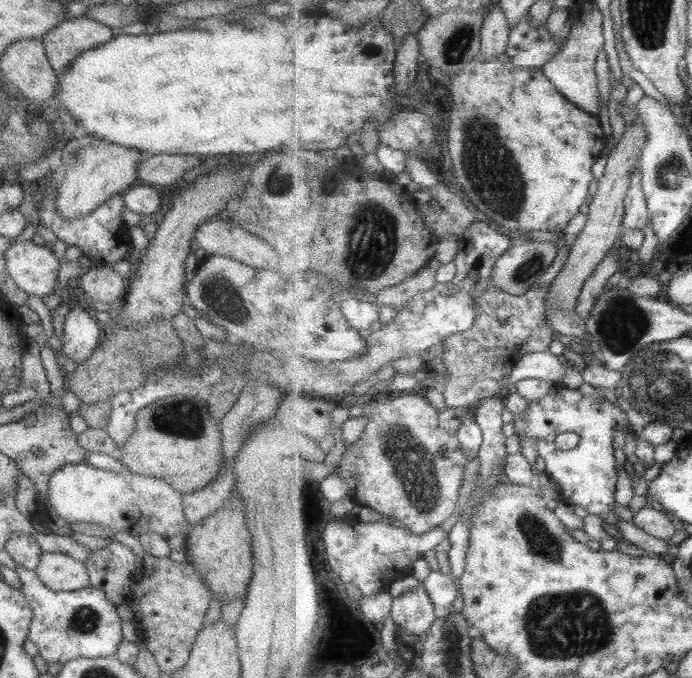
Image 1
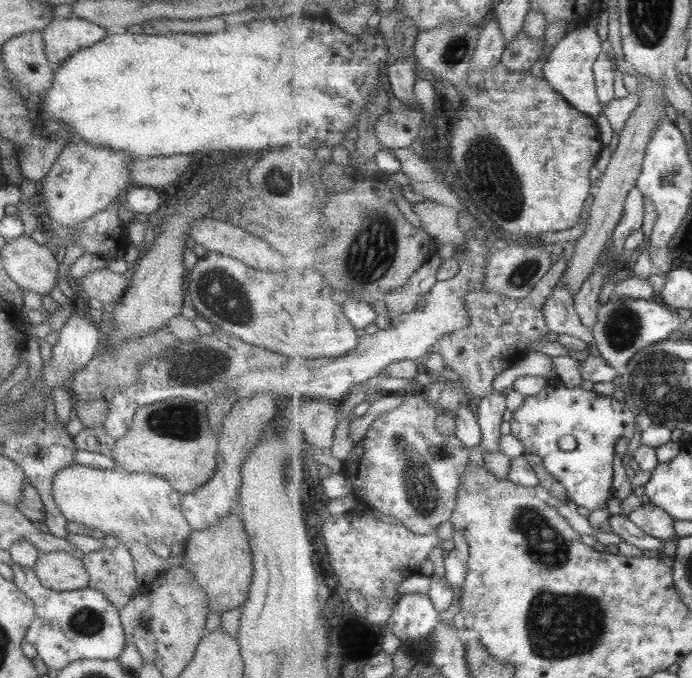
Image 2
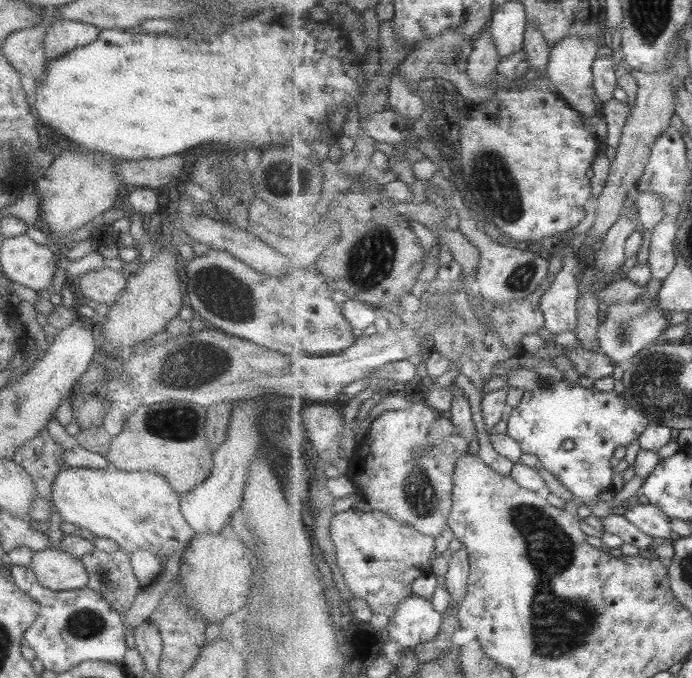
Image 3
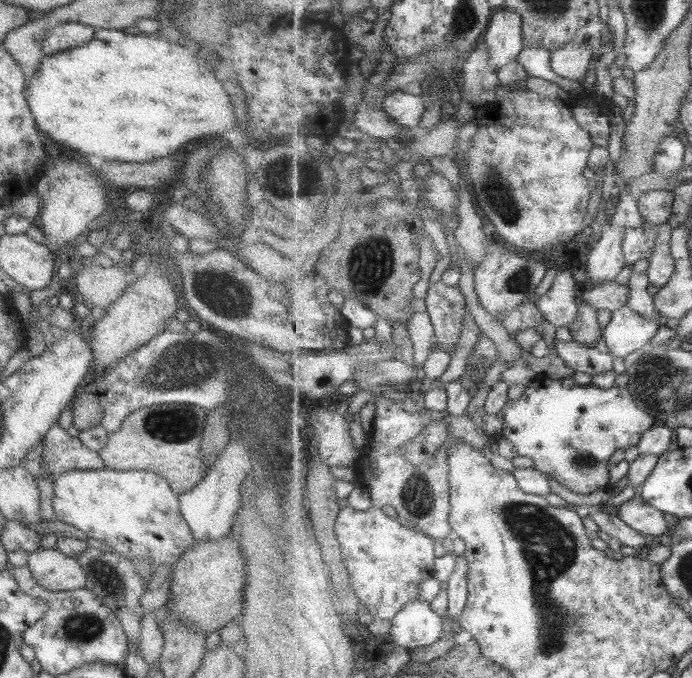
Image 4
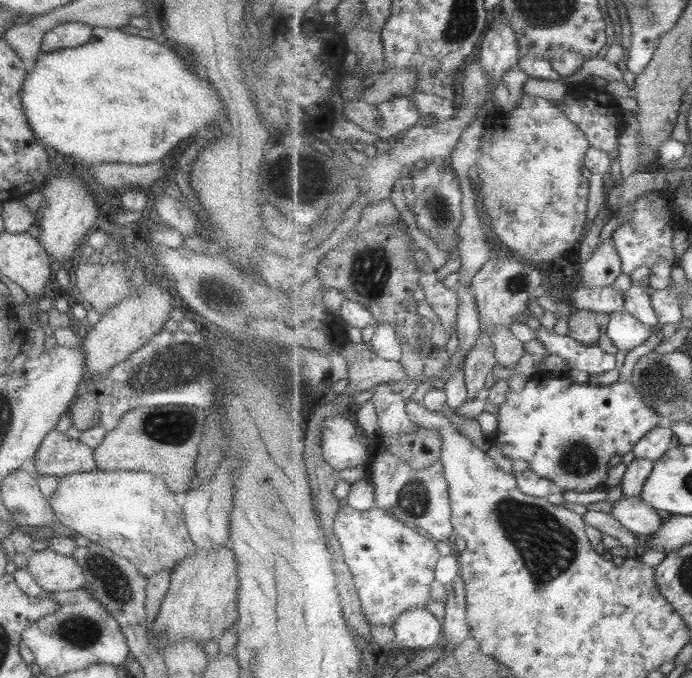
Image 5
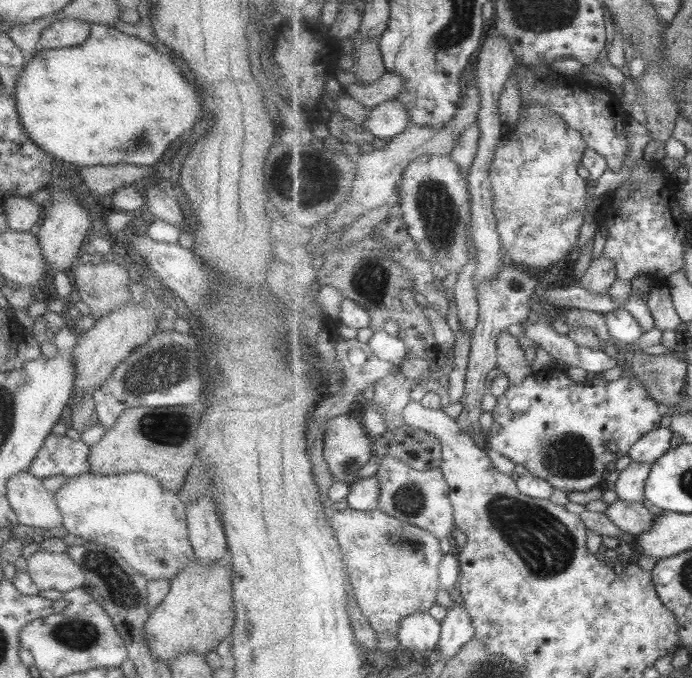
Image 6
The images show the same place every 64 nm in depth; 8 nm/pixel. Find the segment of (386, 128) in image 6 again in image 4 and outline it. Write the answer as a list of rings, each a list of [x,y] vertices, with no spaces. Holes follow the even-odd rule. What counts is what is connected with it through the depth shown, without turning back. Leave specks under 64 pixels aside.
[[[400,90],[387,95],[381,106],[395,123],[409,131],[418,130],[418,124],[426,111],[426,102],[423,98]]]

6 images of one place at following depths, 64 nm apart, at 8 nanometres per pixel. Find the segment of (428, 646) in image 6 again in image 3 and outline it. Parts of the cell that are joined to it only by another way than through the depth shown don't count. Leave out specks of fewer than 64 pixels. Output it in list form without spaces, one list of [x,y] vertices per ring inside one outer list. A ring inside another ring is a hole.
[[[414,595],[399,605],[387,628],[395,643],[413,649],[437,639],[441,626],[443,616],[435,610],[432,600]]]

